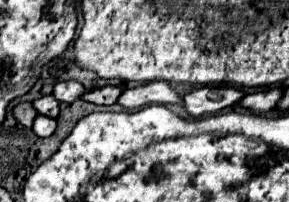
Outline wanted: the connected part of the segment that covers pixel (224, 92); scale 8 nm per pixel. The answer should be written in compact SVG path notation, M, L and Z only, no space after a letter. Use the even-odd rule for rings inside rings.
M206 85L200 89L194 89L182 97L184 109L190 117L202 117L202 115L214 115L226 107L232 107L236 101L240 101L244 93L236 87L226 85Z

